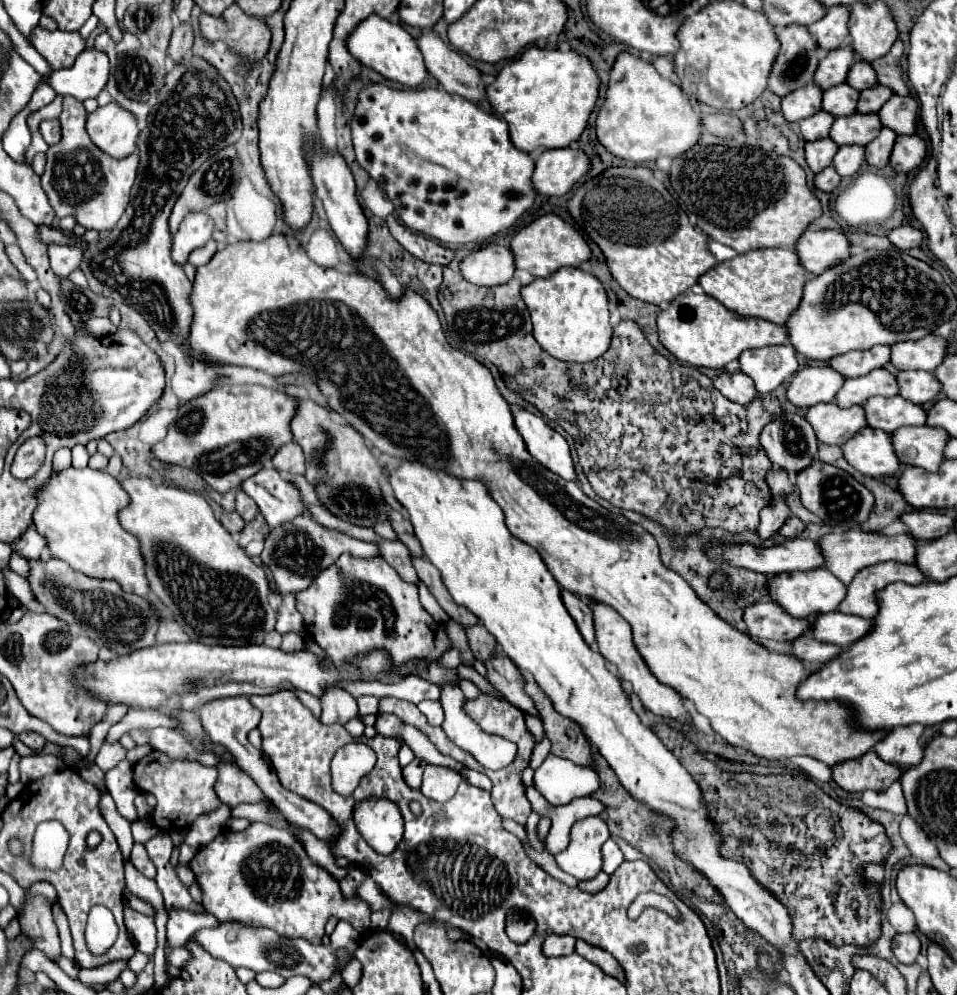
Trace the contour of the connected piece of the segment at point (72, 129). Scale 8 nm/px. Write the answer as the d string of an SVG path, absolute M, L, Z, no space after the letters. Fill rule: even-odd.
M64 97L60 123L62 123L62 139L58 145L48 147L46 171L42 175L42 189L48 195L48 201L58 219L66 215L74 215L80 225L86 229L106 231L112 229L122 217L128 201L130 189L134 185L138 173L138 153L132 153L124 159L114 159L102 149L98 149L88 133L86 133L88 113L82 101L74 97Z

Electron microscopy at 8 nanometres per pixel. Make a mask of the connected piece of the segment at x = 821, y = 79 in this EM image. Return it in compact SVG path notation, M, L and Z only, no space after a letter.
M850 47L844 49L834 49L830 51L818 65L814 81L822 87L828 89L832 85L838 85L842 81L846 81L848 69L852 67L852 63L856 61L856 53Z

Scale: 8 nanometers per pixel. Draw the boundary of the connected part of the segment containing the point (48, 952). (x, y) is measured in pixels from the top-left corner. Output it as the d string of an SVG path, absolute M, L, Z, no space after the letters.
M26 899L24 911L20 915L22 933L28 937L34 949L42 951L50 961L60 957L60 939L58 929L52 919L52 911L46 901L30 901Z

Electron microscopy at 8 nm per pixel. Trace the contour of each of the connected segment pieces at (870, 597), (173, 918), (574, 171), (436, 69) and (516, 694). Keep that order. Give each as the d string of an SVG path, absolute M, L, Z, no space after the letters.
M896 561L878 563L872 567L860 569L852 579L852 583L848 585L846 599L838 607L840 613L872 619L878 611L874 593L878 589L884 589L888 583L896 583L896 581L902 581L908 585L920 585L922 581L926 581L926 577L918 571L918 567L896 563Z
M170 911L168 913L168 941L172 947L182 947L184 941L202 927L218 927L218 919L210 913L190 913L190 911Z
M548 149L536 159L532 181L540 195L566 195L590 169L590 159L582 149Z
M422 33L422 37L418 39L418 47L424 55L424 61L426 61L426 67L430 71L430 75L434 75L442 85L444 85L444 91L448 91L450 95L460 95L472 103L478 103L486 97L486 83L482 79L482 73L472 67L456 49L452 49L450 45L446 45L436 33Z
M498 651L490 661L486 661L486 667L488 667L488 681L506 701L510 701L512 705L516 705L520 711L528 715L538 717L534 701L524 691L526 681L522 673L516 669L516 665L506 655Z

